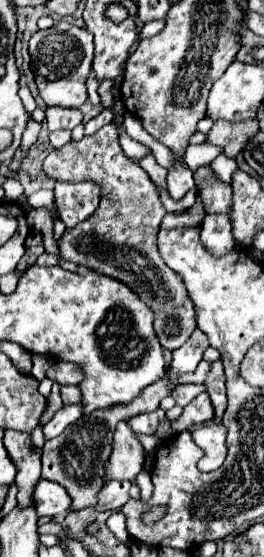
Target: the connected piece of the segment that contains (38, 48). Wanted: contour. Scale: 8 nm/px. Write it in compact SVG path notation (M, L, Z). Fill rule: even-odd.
M59 21L51 29L37 31L29 39L29 53L39 95L47 105L79 107L87 101L85 81L91 73L91 61L93 61L93 37L89 31L69 21Z

